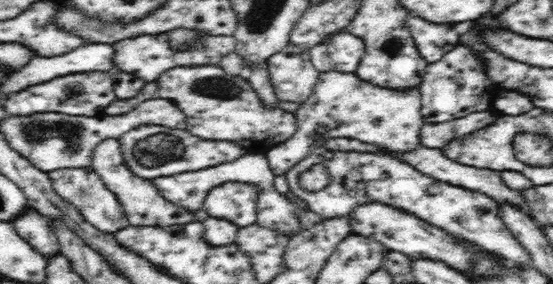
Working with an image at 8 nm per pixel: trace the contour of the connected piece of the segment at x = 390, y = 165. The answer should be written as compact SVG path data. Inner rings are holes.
M323 145L315 148L313 153L295 164L285 174L285 178L287 178L288 187L294 193L296 200L320 215L322 219L345 217L359 206L369 202L379 202L417 216L427 224L444 229L459 240L472 242L492 255L501 256L512 265L524 267L531 264L529 252L506 228L501 219L500 207L498 207L496 200L483 193L427 177L427 175L419 173L412 165L402 162L393 155L333 151ZM317 164L327 168L331 176L331 183L321 191L306 191L299 184L299 175Z

